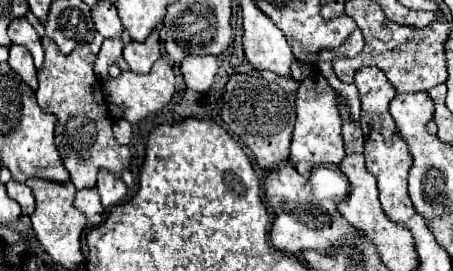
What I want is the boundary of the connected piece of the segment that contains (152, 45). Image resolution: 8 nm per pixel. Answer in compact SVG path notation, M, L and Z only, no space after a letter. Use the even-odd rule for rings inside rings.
M155 30L155 34L149 34L149 38L141 44L127 44L123 48L123 58L129 64L131 72L137 74L145 74L151 70L151 66L161 58L161 50L159 50L159 34Z

